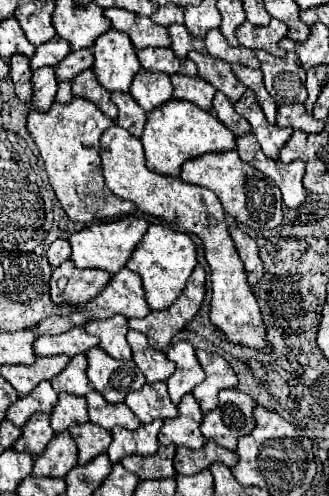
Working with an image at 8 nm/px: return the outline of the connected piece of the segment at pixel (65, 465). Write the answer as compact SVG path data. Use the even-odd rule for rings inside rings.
M68 432L56 434L42 456L34 462L34 476L54 476L64 478L72 466L78 464L78 450L74 440L68 436Z

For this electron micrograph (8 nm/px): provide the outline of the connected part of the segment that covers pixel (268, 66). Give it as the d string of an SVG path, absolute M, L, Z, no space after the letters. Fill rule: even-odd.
M256 50L256 56L262 62L260 70L264 72L264 86L276 104L306 102L306 72L300 68L296 52L288 52L284 58L276 58L264 50Z

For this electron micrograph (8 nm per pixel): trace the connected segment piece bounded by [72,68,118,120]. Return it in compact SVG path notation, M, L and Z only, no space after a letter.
M92 68L84 70L82 74L78 74L72 80L72 92L74 92L74 96L82 96L86 100L92 100L110 120L116 120L118 108L110 100L110 92L98 82L98 78L96 78L96 74L94 74Z

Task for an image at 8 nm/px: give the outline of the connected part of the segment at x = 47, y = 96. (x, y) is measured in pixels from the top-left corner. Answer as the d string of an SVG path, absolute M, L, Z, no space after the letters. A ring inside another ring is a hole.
M40 68L34 72L32 76L32 86L34 86L34 94L32 94L32 104L46 112L50 108L50 104L54 102L56 96L56 68Z

